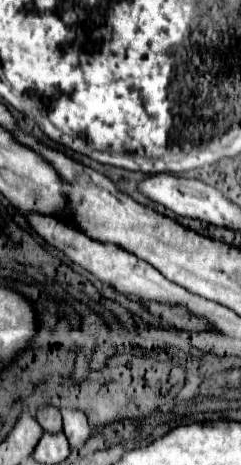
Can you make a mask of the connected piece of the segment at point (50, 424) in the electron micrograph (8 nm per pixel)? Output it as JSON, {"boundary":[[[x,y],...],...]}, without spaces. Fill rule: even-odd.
{"boundary":[[[41,405],[37,409],[37,417],[35,419],[43,427],[43,431],[47,431],[47,433],[61,433],[63,431],[61,413],[53,405]]]}

